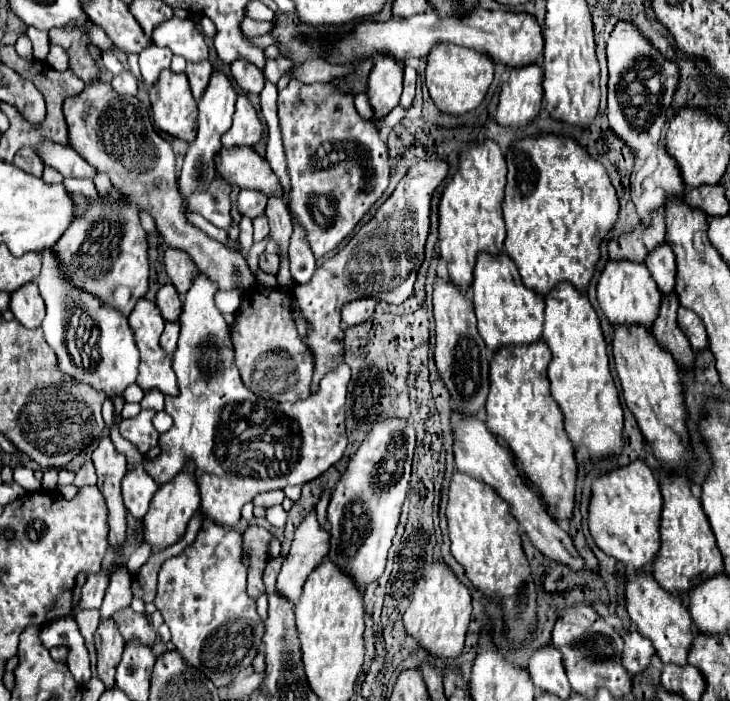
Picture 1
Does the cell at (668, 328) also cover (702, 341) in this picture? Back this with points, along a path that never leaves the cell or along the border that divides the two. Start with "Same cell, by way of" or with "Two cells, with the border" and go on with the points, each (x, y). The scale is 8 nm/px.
Two cells, with the border (680, 306), (677, 310), (677, 322), (680, 329), (689, 339), (694, 352)

